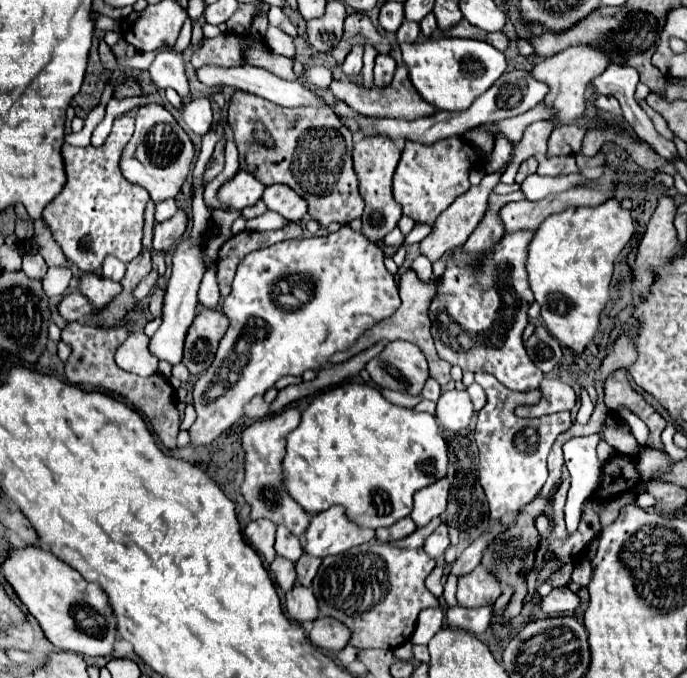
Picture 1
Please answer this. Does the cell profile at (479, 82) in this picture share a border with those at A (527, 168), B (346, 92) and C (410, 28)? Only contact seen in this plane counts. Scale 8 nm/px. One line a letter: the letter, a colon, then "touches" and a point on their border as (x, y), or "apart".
A: apart
B: touches (416, 89)
C: touches (407, 42)

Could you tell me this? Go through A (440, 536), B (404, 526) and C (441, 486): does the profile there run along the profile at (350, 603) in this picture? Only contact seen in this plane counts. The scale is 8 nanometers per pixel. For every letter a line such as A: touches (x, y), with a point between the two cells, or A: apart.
A: touches (426, 539)
B: touches (395, 540)
C: touches (428, 522)

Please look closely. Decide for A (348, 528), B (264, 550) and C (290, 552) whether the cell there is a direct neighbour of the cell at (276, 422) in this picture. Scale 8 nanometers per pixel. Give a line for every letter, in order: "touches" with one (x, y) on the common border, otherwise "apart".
A: touches (306, 527)
B: touches (264, 518)
C: touches (289, 530)

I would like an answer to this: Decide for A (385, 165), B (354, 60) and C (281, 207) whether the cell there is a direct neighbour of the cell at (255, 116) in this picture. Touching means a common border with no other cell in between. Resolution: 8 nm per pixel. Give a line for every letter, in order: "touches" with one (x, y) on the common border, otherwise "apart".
A: touches (357, 179)
B: apart
C: touches (292, 190)

